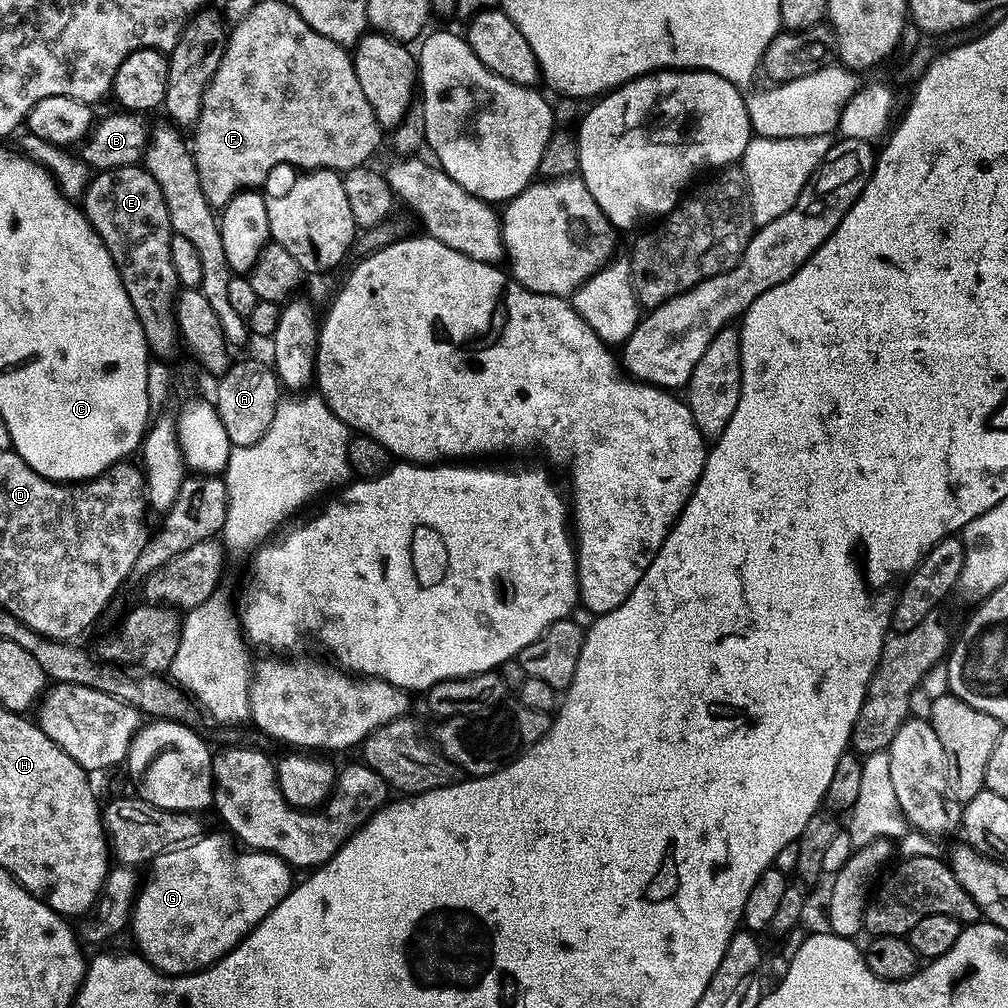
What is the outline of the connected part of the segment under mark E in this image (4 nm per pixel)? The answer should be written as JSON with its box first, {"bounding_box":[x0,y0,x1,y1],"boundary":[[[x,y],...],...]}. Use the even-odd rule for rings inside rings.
{"bounding_box":[82,164,182,358],"boundary":[[[135,164],[96,172],[88,181],[82,207],[90,226],[94,226],[98,238],[102,238],[106,250],[110,250],[110,258],[114,258],[114,266],[130,298],[130,306],[134,306],[134,314],[138,314],[138,322],[144,327],[149,353],[156,358],[169,358],[182,344],[180,327],[176,325],[176,298],[181,286],[178,274],[174,274],[174,262],[170,262],[170,242],[174,233],[170,226],[170,214],[166,210],[166,198],[162,198],[158,182],[154,182],[144,167]]]}

